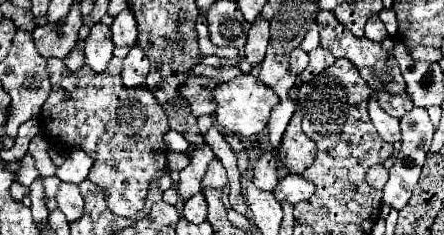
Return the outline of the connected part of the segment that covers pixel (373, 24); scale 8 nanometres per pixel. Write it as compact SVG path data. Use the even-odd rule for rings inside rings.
M372 16L368 22L366 22L366 38L372 40L372 42L382 42L384 38L388 36L382 20L378 16Z

